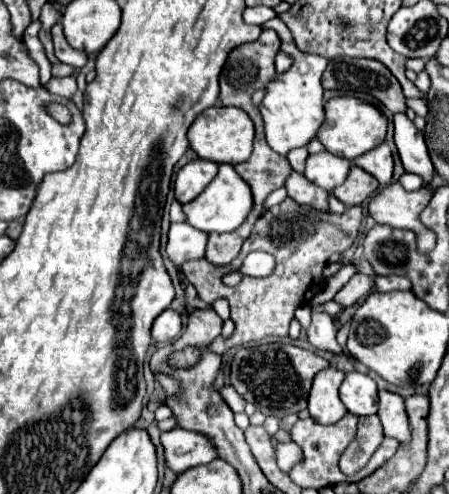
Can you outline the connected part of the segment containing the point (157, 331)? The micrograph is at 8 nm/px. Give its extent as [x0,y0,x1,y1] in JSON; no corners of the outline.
[152,309,180,343]

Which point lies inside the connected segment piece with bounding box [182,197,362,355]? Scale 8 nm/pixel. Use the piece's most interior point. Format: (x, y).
(301, 239)

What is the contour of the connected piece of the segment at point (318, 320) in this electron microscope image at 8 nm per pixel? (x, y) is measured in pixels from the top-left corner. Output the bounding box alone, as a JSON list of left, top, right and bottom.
[308,313,342,355]

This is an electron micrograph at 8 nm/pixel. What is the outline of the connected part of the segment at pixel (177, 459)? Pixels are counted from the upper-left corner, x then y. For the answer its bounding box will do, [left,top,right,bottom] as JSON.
[162,427,218,473]

